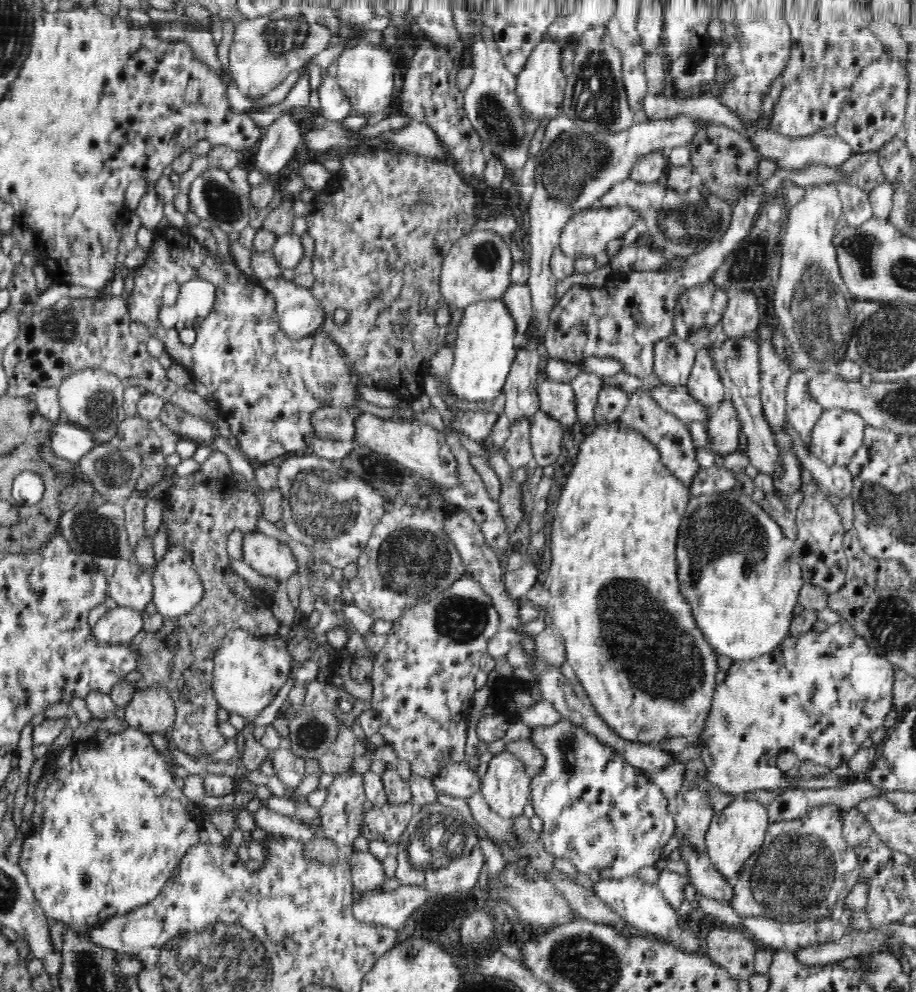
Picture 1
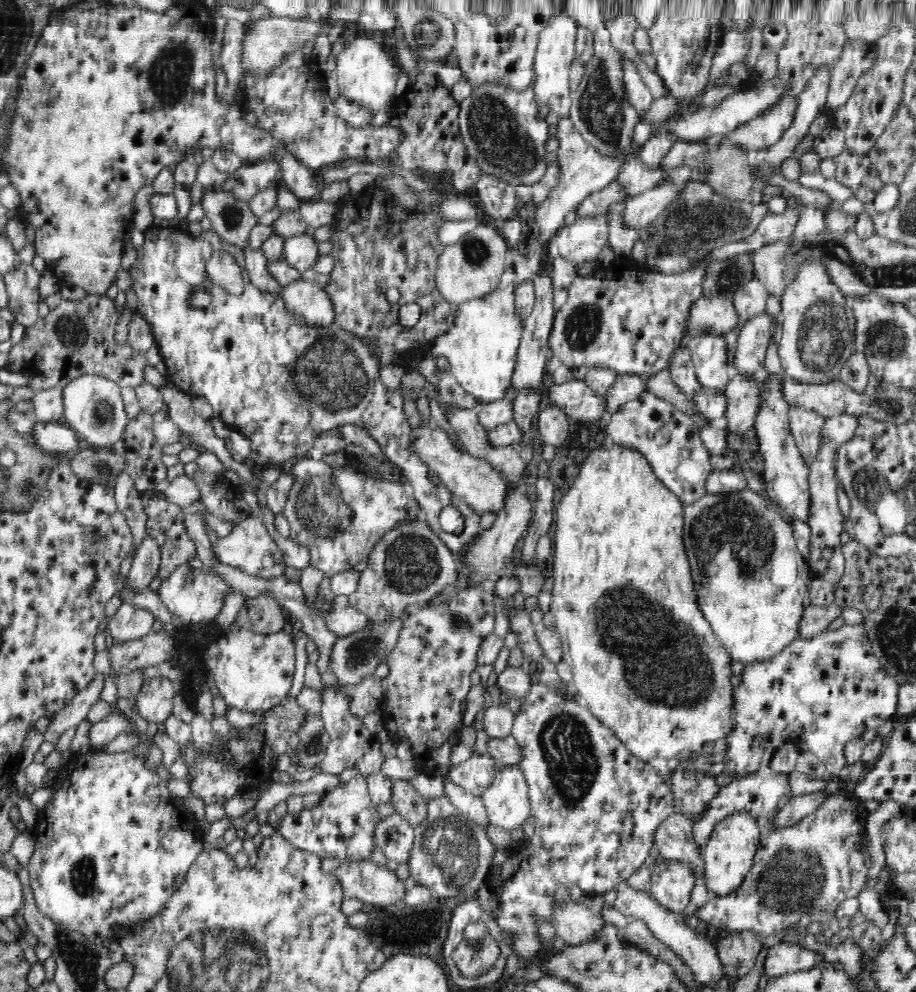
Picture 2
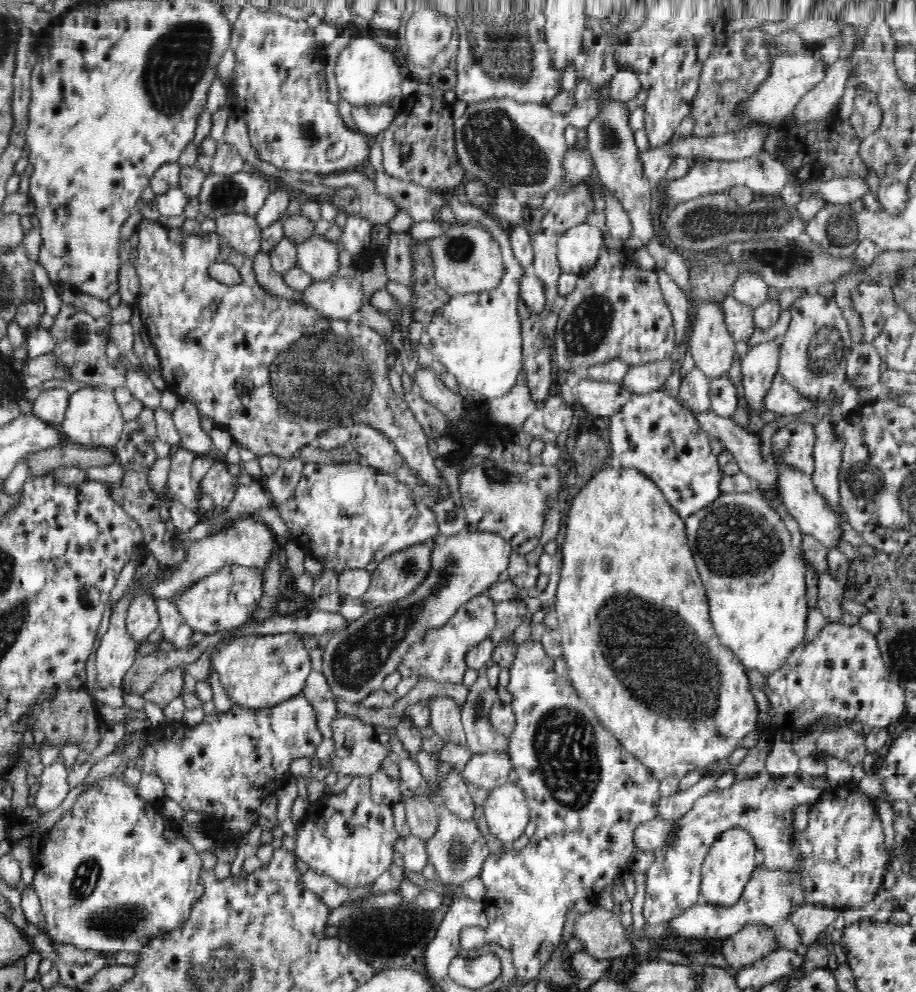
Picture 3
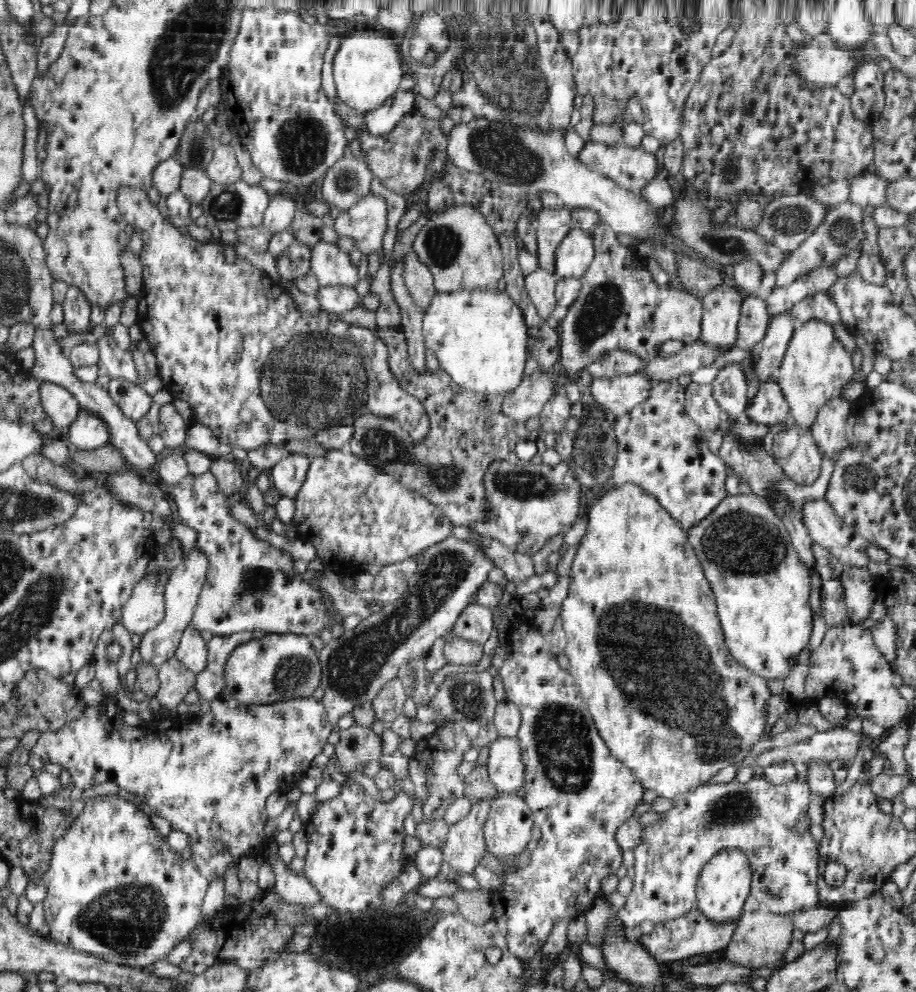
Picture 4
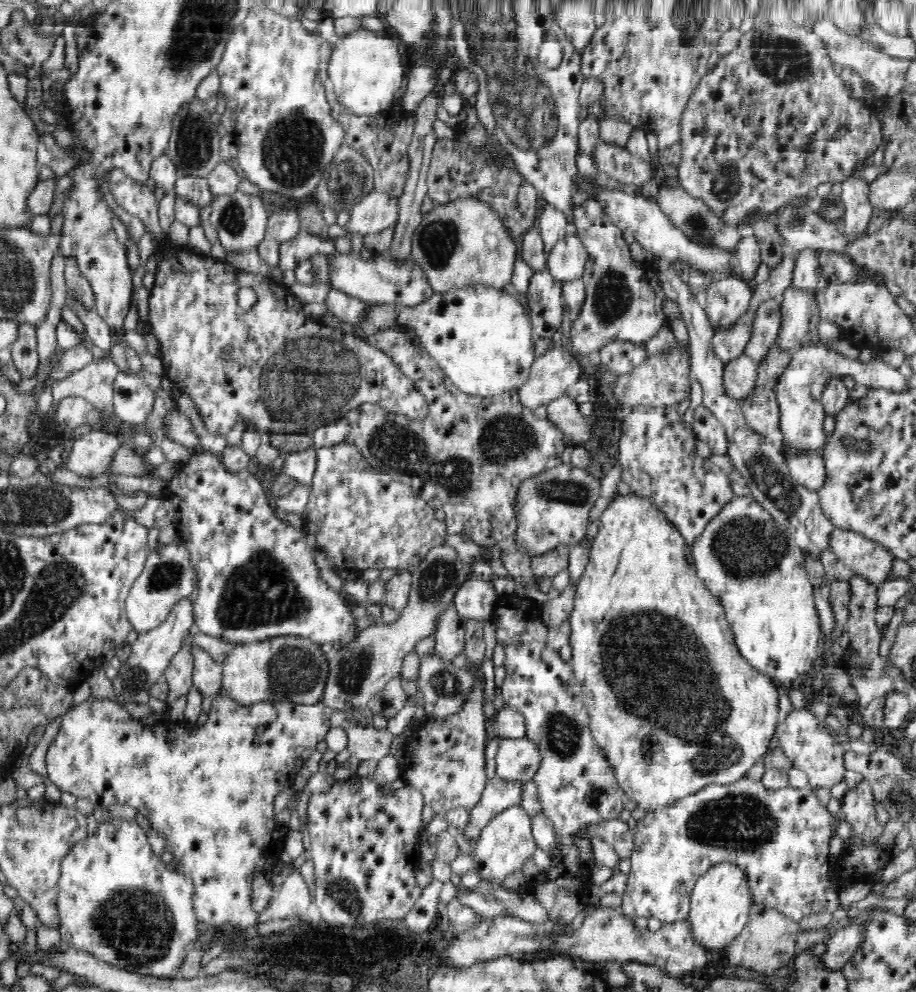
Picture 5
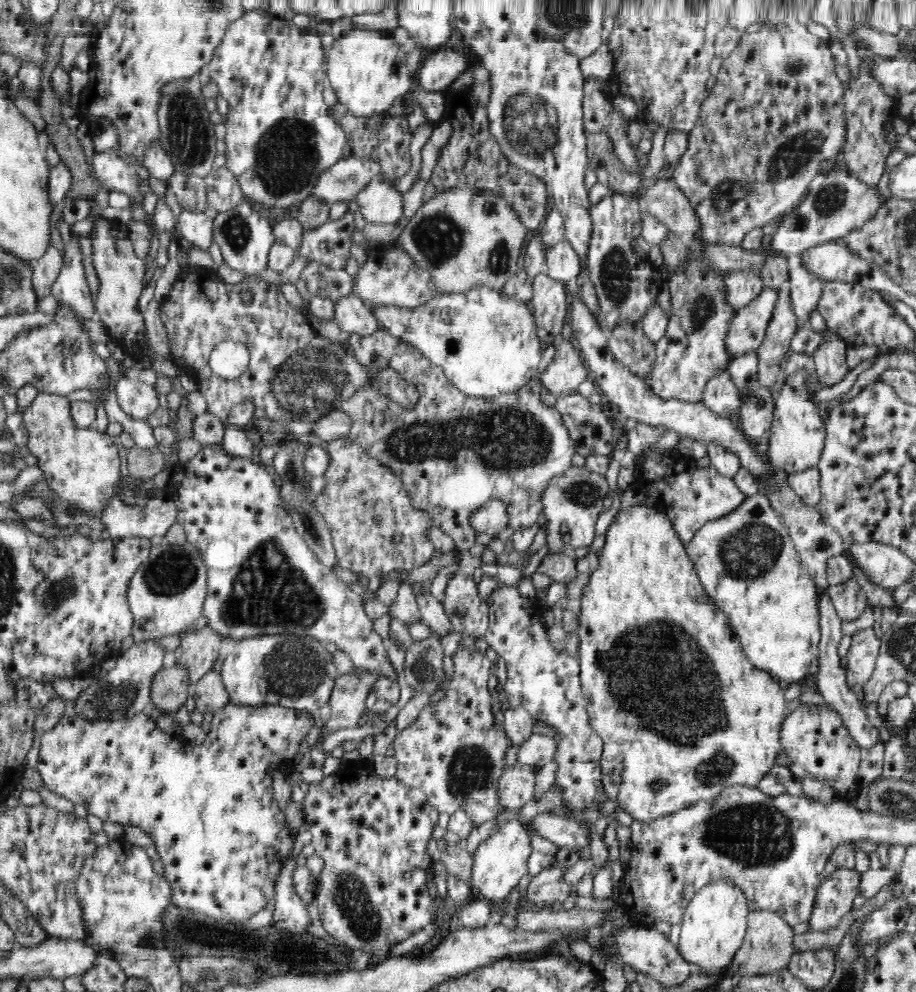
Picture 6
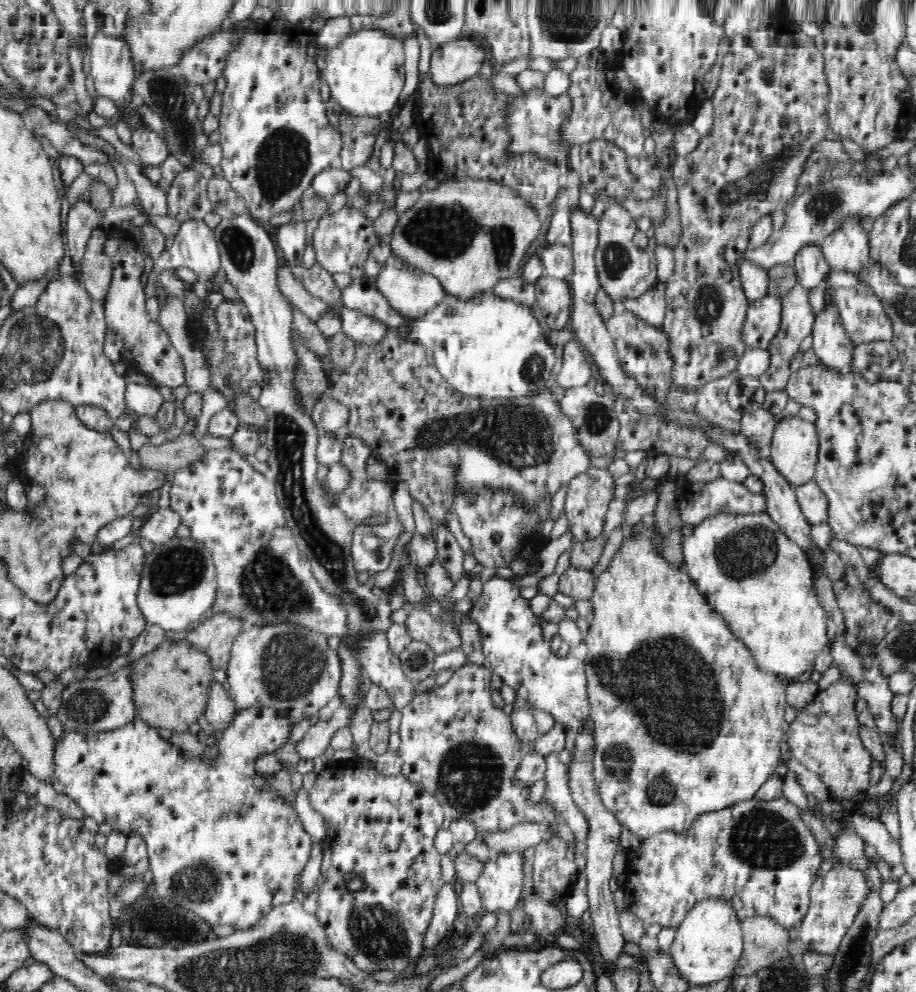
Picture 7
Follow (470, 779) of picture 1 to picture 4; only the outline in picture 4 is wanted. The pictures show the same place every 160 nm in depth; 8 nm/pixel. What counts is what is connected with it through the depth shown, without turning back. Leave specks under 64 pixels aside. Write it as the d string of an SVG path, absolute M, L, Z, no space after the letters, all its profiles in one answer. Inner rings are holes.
M498 737L488 754L487 773L499 793L514 793L523 786L525 767L520 760L517 737Z

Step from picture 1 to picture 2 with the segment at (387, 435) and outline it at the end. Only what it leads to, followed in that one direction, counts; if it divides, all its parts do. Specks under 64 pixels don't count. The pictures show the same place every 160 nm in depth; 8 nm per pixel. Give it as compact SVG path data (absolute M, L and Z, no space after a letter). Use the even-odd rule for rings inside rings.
M418 426L412 428L409 434L409 447L407 448L417 459L427 466L427 469L436 474L442 485L459 497L464 503L470 505L478 515L486 511L497 512L506 500L508 494L508 483L502 479L491 466L480 458L472 456L470 453L462 453L456 450L456 446L450 441L450 435L438 427Z

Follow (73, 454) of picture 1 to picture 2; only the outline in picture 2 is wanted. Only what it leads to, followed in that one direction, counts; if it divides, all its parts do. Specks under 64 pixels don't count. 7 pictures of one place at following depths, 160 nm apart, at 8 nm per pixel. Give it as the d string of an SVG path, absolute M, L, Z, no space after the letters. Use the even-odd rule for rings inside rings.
M63 421L42 423L37 422L34 430L34 439L46 451L57 453L75 452L80 448L80 440L76 432Z

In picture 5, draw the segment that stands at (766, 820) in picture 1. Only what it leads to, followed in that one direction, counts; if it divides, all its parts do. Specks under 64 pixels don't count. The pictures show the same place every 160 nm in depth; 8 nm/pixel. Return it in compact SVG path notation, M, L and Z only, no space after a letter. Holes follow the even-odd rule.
M720 862L708 868L695 882L691 895L688 920L696 941L706 945L712 953L722 952L745 925L752 901L745 871L736 862Z

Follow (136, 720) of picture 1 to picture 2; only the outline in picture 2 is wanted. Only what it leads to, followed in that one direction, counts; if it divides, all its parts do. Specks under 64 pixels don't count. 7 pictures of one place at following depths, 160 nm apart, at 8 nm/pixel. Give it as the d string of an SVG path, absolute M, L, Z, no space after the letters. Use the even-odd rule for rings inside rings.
M160 675L146 680L138 696L136 708L140 718L162 724L174 712L174 698L177 696L173 682Z

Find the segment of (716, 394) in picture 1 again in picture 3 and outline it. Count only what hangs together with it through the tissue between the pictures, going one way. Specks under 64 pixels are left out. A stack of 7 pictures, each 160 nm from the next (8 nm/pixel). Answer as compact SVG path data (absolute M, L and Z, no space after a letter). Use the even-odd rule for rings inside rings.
M718 302L700 305L691 340L690 356L709 382L729 373L731 364L736 360L736 342L723 323Z

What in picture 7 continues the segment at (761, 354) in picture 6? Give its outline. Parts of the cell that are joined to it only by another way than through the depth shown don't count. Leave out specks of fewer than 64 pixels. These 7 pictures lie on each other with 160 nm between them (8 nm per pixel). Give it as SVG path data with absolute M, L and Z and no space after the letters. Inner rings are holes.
M796 284L783 297L781 297L781 319L779 329L775 337L768 346L768 355L770 356L770 366L758 380L767 392L784 391L791 376L790 366L799 352L800 344L811 334L815 316L812 307L809 305L808 293Z

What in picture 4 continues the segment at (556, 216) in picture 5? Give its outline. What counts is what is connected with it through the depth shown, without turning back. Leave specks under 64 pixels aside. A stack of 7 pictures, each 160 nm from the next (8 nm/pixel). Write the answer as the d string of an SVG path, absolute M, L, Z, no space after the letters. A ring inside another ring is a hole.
M564 204L541 209L534 218L539 268L548 274L556 273L556 250L571 229L571 222L572 211Z

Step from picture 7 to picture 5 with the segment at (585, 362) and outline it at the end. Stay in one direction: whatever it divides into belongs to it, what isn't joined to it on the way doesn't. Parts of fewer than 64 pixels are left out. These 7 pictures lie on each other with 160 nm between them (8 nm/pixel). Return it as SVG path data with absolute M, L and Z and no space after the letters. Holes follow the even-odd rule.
M560 344L542 354L531 366L524 385L516 390L519 404L535 411L539 406L566 394L568 386L580 380L581 366L572 353Z

